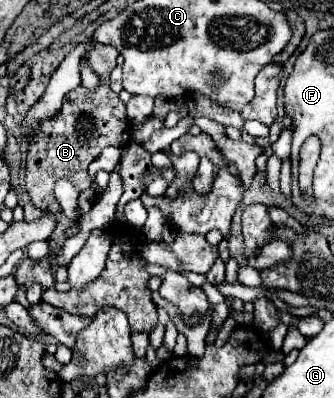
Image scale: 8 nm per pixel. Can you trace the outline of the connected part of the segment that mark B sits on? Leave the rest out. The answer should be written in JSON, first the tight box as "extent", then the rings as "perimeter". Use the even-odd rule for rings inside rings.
{"extent":[25,45,131,213],"perimeter":[[[97,45],[89,51],[87,59],[93,71],[101,77],[101,87],[97,91],[87,91],[83,87],[73,89],[65,101],[61,111],[39,125],[39,131],[33,135],[27,151],[27,169],[25,169],[25,189],[31,197],[31,203],[45,213],[61,213],[61,205],[55,199],[55,183],[59,179],[69,179],[77,191],[85,191],[91,185],[87,177],[87,167],[101,155],[101,151],[109,145],[125,147],[131,137],[131,125],[125,117],[125,103],[119,99],[115,91],[109,87],[109,77],[113,67],[117,66],[117,49],[109,45]],[[87,117],[91,117],[93,127],[87,129]]]}

